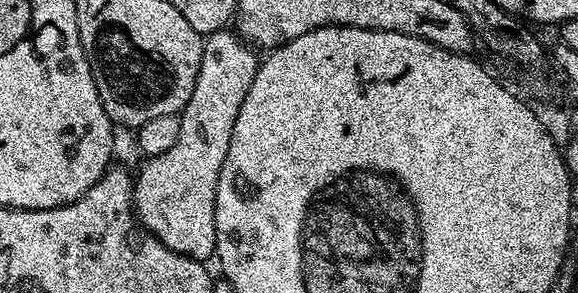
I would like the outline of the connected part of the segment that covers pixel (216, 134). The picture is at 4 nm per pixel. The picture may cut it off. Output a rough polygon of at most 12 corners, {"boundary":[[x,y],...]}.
{"boundary":[[204,39],[181,134],[133,180],[138,223],[215,256],[217,182],[261,63]]}

